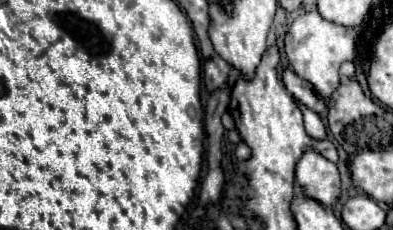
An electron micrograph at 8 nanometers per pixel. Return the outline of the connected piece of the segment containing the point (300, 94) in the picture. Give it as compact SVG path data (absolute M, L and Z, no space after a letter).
M284 68L284 70L282 70L282 80L284 80L284 86L288 88L288 92L290 92L292 96L296 96L302 104L306 104L308 108L312 108L312 110L318 112L318 114L326 110L326 102L324 102L322 98L318 98L318 96L312 92L310 84L304 82L304 80L300 80L290 68Z

